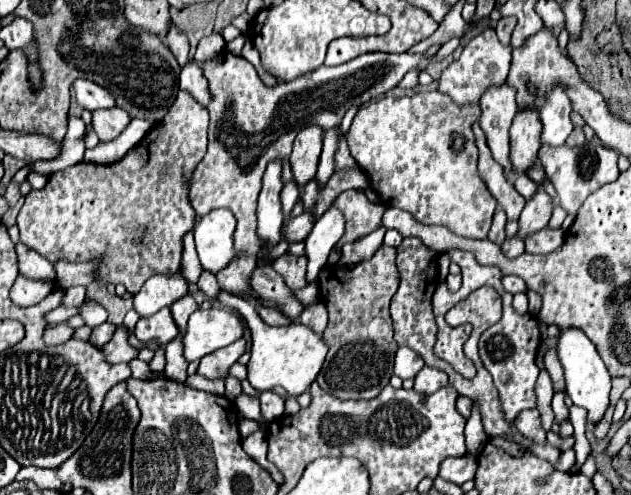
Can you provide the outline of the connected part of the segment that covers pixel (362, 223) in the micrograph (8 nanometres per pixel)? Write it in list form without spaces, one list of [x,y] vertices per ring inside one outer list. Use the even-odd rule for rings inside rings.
[[[357,190],[341,192],[341,196],[337,196],[331,206],[341,210],[345,216],[345,234],[337,242],[337,250],[341,250],[341,246],[347,242],[355,242],[357,238],[371,234],[377,226],[381,226],[381,216],[385,214],[383,204],[369,202],[367,196]]]

